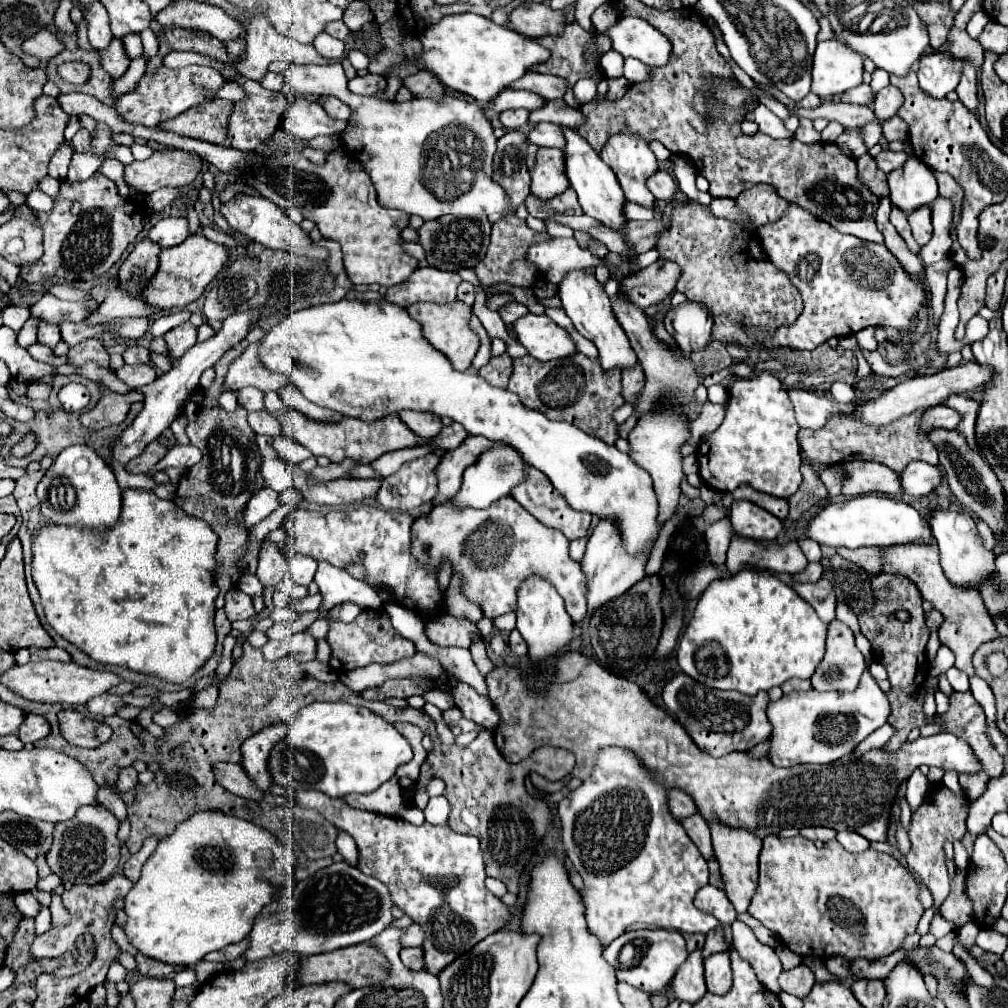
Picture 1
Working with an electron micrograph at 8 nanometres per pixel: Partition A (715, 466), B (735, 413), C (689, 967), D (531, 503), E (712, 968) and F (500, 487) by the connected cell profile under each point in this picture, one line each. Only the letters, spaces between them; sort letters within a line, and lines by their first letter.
A B
C
D
E
F

